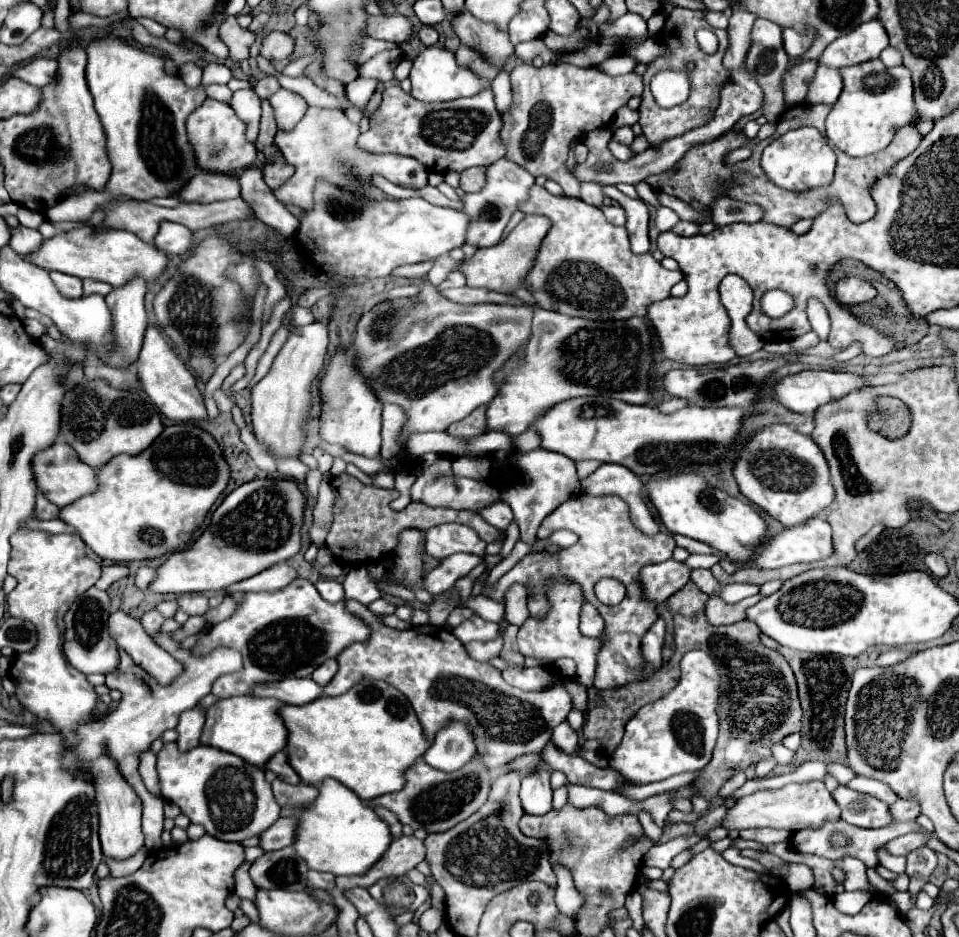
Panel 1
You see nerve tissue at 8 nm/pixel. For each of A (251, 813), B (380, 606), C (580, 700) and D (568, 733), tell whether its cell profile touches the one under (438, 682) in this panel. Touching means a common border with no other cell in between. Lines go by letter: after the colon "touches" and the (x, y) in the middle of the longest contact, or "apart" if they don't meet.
A: apart
B: touches (370, 610)
C: touches (568, 692)
D: touches (556, 726)

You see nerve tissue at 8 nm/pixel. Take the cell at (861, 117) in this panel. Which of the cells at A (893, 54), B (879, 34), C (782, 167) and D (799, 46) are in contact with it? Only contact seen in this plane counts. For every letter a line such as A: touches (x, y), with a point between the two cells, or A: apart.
A: touches (888, 66)
B: touches (859, 63)
C: touches (828, 141)
D: apart

